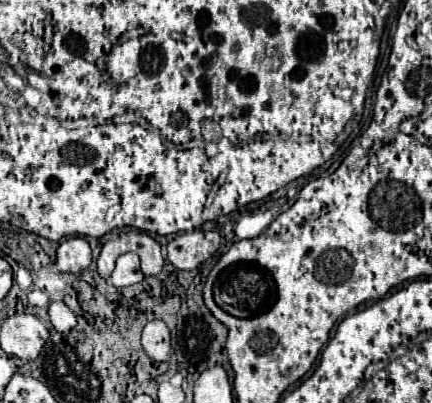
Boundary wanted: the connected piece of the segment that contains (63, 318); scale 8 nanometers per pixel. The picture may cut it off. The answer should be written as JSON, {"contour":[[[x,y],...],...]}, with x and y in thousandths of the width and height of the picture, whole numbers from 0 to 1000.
{"contour":[[[123,747],[113,757],[113,792],[118,792],[127,821],[137,821],[137,826],[155,826],[178,806],[174,777],[146,747]]]}

